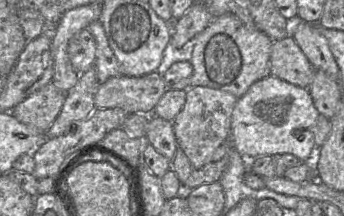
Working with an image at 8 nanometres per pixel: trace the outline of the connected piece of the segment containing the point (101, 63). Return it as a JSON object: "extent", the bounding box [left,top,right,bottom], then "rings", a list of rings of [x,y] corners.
{"extent":[88,20,120,83],"rings":[[[100,20],[92,22],[88,27],[96,42],[94,69],[98,83],[104,83],[109,78],[120,75],[120,66],[115,57]]]}

